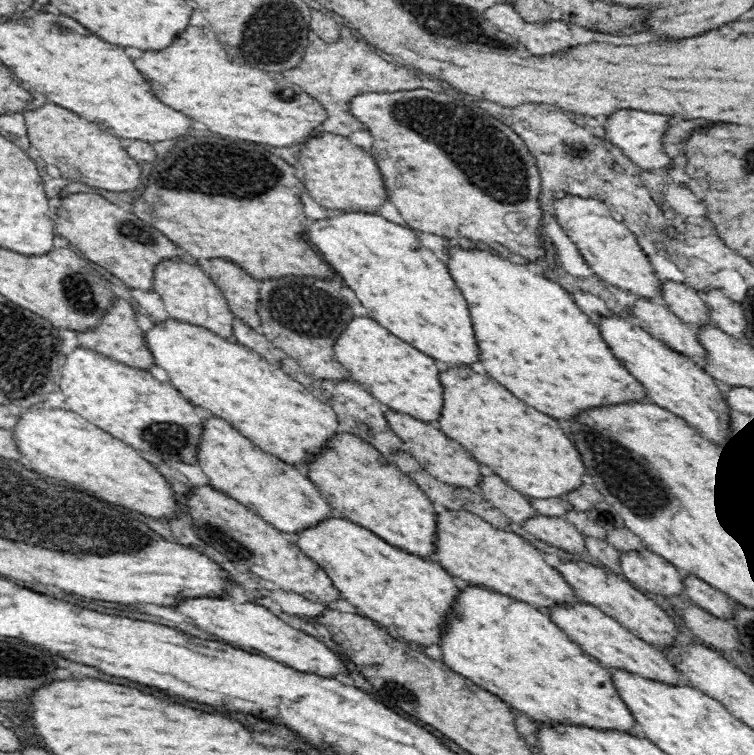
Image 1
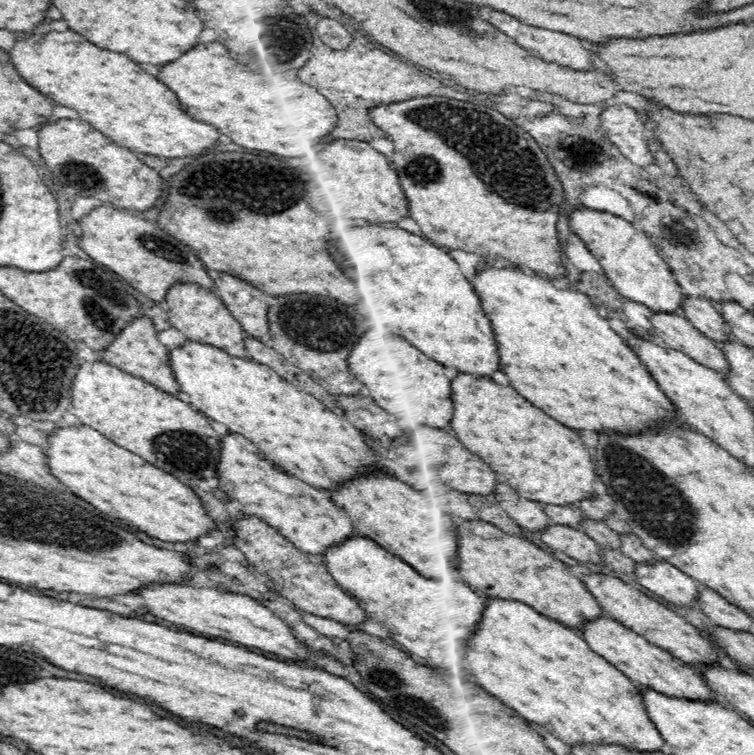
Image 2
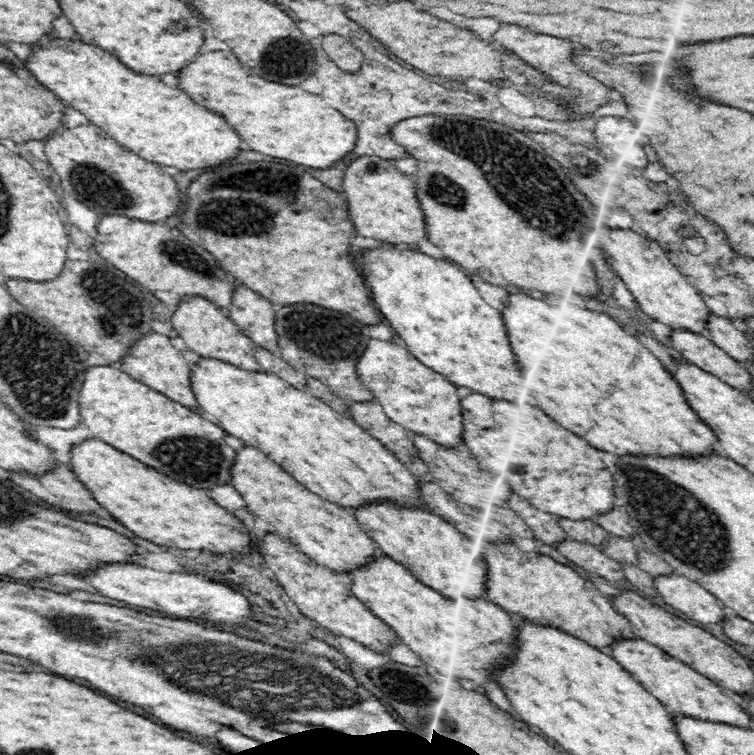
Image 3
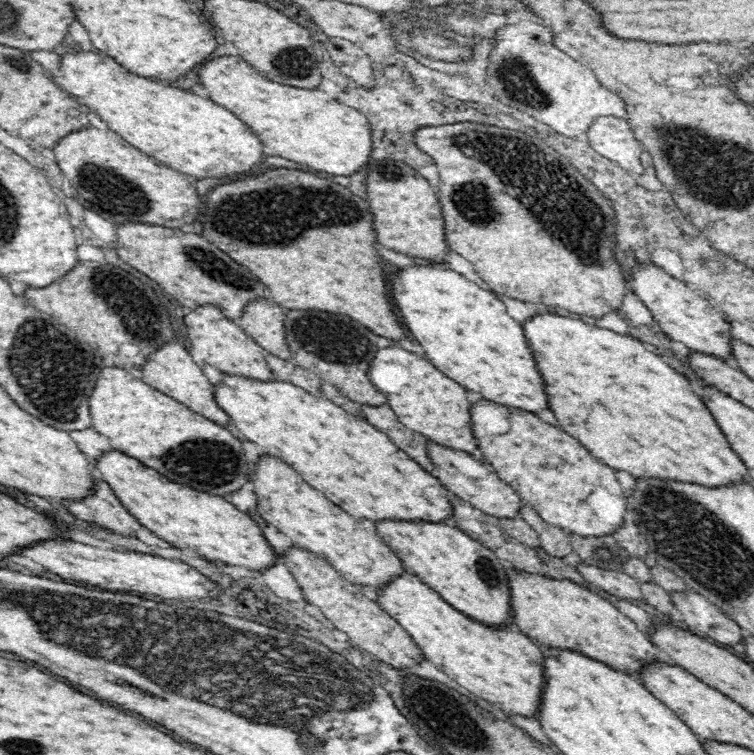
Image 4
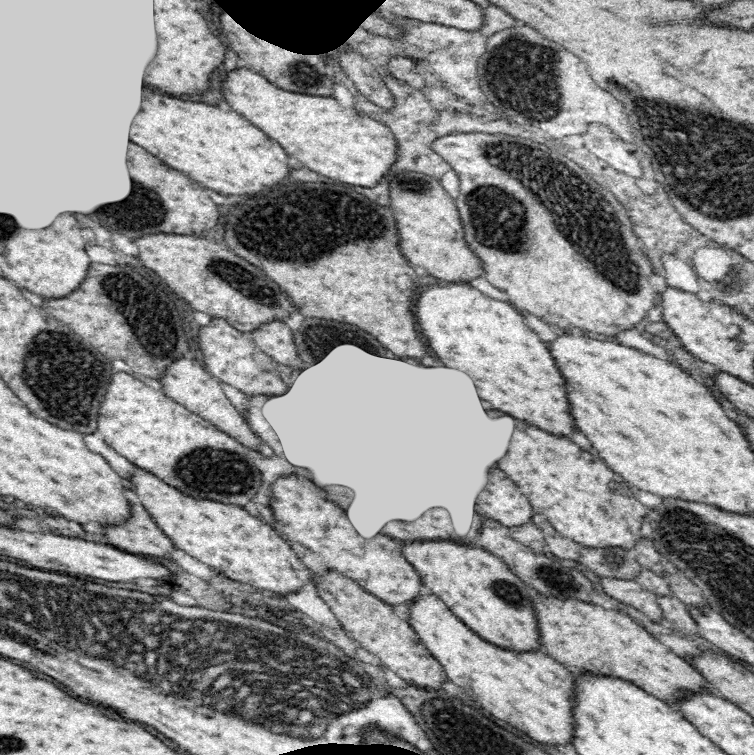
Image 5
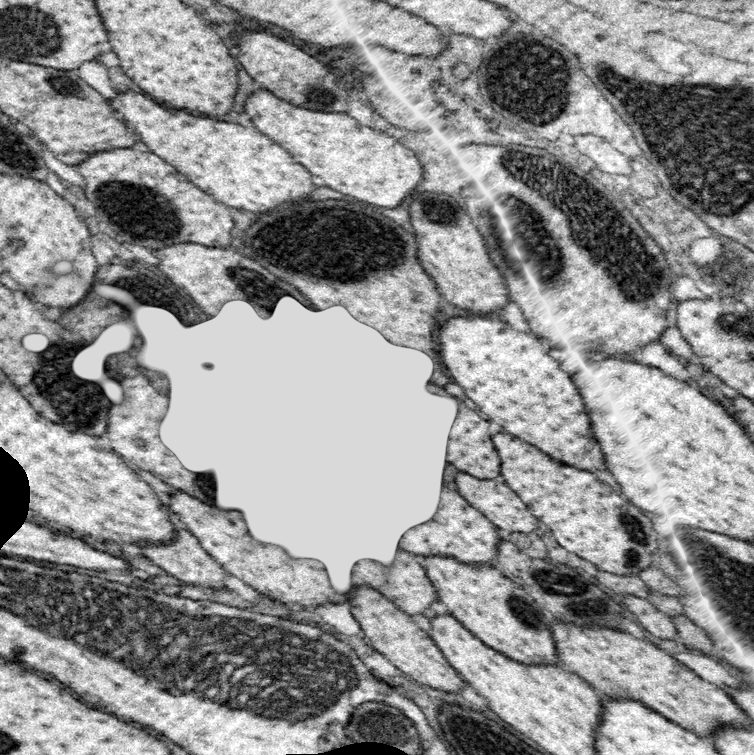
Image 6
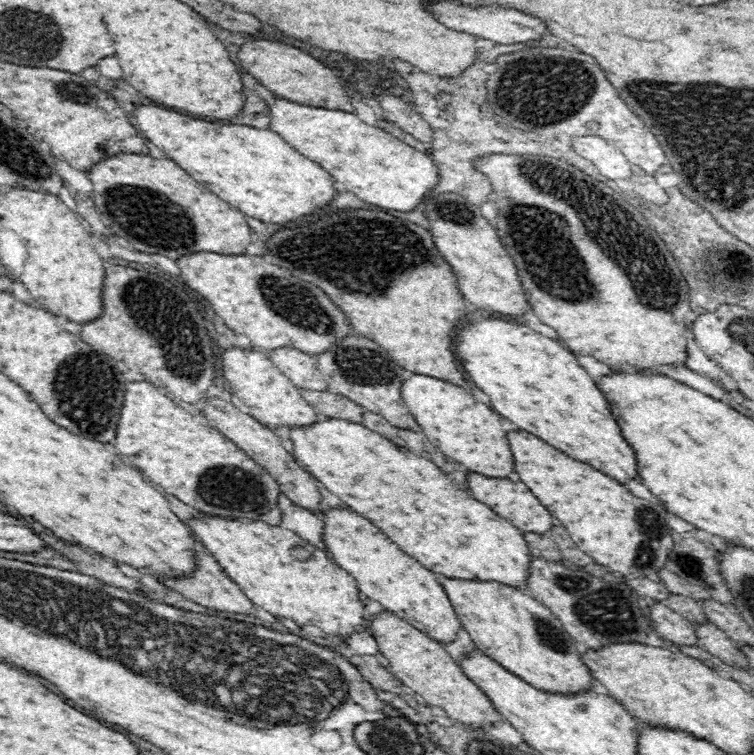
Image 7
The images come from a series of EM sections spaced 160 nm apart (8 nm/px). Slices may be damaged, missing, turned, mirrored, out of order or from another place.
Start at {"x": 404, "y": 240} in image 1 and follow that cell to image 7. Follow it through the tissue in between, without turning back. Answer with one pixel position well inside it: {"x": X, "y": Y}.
{"x": 536, "y": 381}

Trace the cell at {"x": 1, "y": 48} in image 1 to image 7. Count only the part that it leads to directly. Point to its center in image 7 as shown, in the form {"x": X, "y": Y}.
{"x": 255, "y": 170}

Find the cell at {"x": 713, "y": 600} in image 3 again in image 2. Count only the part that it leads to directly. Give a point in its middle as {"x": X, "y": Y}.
{"x": 661, "y": 578}

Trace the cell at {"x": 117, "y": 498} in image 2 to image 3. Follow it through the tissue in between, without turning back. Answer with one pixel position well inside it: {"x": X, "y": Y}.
{"x": 176, "y": 516}

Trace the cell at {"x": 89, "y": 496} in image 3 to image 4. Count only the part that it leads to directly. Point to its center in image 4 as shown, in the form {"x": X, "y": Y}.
{"x": 106, "y": 511}

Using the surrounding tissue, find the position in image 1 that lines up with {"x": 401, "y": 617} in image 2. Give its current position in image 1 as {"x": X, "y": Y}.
{"x": 399, "y": 612}

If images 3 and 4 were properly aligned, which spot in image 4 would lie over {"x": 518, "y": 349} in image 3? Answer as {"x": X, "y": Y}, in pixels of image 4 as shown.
{"x": 519, "y": 345}

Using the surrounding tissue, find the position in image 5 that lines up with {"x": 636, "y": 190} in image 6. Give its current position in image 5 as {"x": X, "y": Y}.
{"x": 641, "y": 192}

